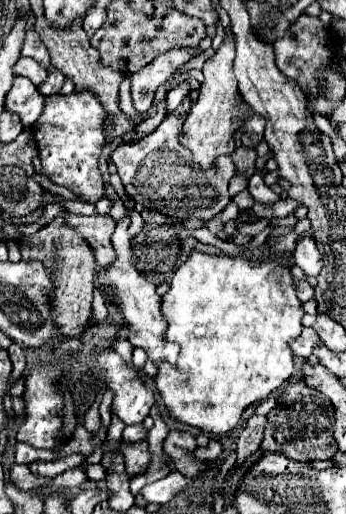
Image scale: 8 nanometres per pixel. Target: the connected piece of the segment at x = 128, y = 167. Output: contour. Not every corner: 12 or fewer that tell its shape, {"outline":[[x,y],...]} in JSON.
{"outline":[[190,97],[116,147],[128,195],[182,221],[230,203],[232,157],[200,169],[178,143]]}

